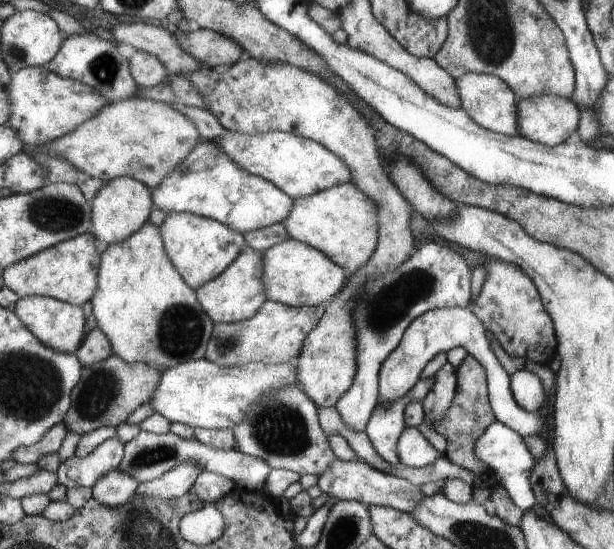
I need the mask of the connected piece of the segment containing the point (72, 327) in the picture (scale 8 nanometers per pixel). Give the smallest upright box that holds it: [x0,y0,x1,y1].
[17,296,87,353]

